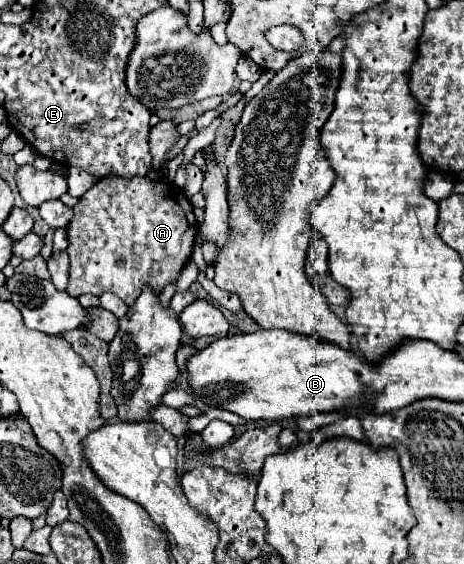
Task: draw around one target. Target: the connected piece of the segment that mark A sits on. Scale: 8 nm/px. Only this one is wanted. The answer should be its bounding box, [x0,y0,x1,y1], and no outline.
[66,175,198,305]

